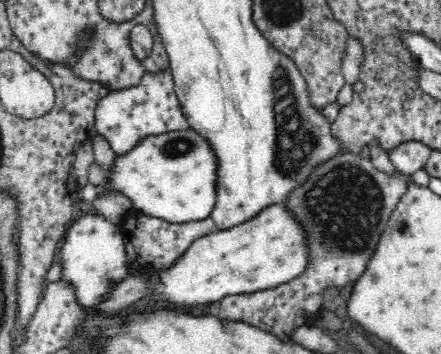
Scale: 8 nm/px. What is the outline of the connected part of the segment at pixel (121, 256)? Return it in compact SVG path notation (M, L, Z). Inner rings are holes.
M96 212L81 216L71 222L62 247L61 263L64 267L62 277L75 287L77 297L89 310L91 305L107 296L108 288L117 280L124 279L128 263L125 262L125 246L120 225L111 223Z

